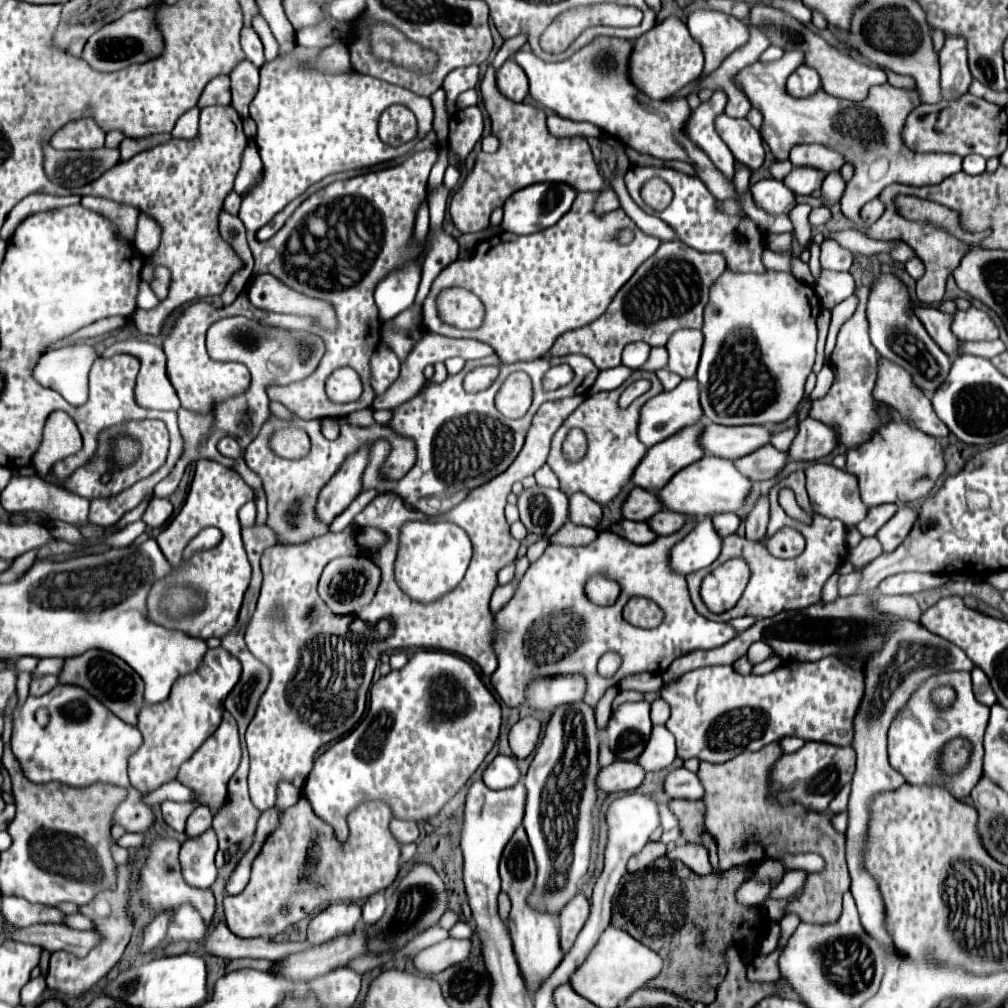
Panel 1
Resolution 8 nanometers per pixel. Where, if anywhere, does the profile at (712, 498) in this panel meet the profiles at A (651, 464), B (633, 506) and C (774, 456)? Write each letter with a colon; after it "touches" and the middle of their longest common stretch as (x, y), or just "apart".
A: touches (680, 470)
B: touches (659, 499)
C: touches (741, 473)

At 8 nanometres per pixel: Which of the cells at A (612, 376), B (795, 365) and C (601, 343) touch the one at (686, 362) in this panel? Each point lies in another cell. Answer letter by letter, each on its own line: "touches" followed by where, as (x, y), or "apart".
A: apart
B: touches (700, 353)
C: touches (681, 329)

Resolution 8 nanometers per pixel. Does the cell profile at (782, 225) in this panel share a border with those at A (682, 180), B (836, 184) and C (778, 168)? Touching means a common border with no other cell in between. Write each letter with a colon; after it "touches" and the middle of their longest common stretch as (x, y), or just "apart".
A: touches (755, 224)
B: apart
C: apart

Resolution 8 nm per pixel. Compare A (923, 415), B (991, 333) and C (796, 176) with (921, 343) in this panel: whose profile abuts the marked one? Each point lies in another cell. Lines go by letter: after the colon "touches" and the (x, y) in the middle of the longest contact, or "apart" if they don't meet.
A: touches (907, 372)
B: apart
C: apart

